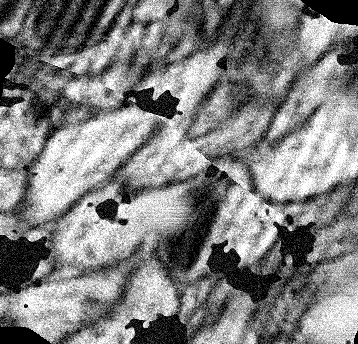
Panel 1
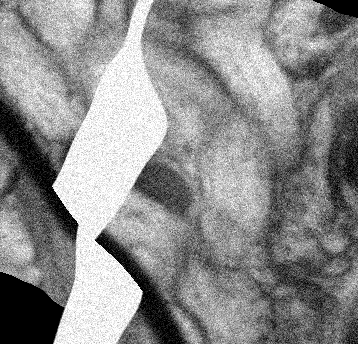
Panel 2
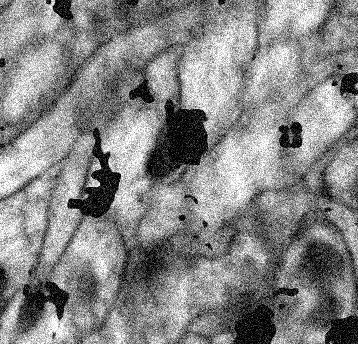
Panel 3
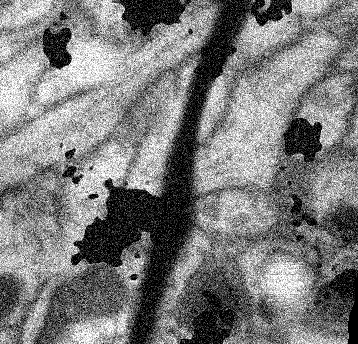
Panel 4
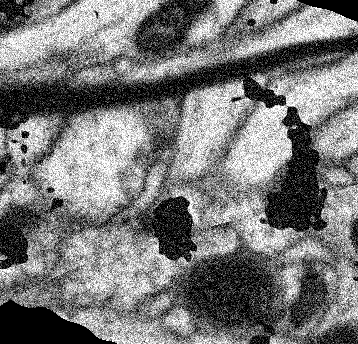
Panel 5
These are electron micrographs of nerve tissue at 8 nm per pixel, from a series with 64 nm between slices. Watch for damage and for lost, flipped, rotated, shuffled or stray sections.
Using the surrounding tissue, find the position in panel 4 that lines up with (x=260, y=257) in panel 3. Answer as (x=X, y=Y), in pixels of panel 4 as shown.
(x=212, y=251)

